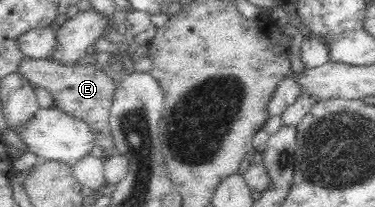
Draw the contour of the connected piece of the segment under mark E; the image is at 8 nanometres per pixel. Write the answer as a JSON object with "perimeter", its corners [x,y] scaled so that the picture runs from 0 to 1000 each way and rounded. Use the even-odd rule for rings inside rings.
{"perimeter":[[[67,280],[51,343],[96,420],[128,435],[141,473],[141,502],[152,527],[213,575],[229,594],[248,652],[251,725],[277,768],[299,754],[309,696],[293,623],[293,527],[304,502],[304,454],[315,406],[304,391],[304,362],[261,309],[197,309],[171,314],[152,304],[139,280],[83,285]]]}

